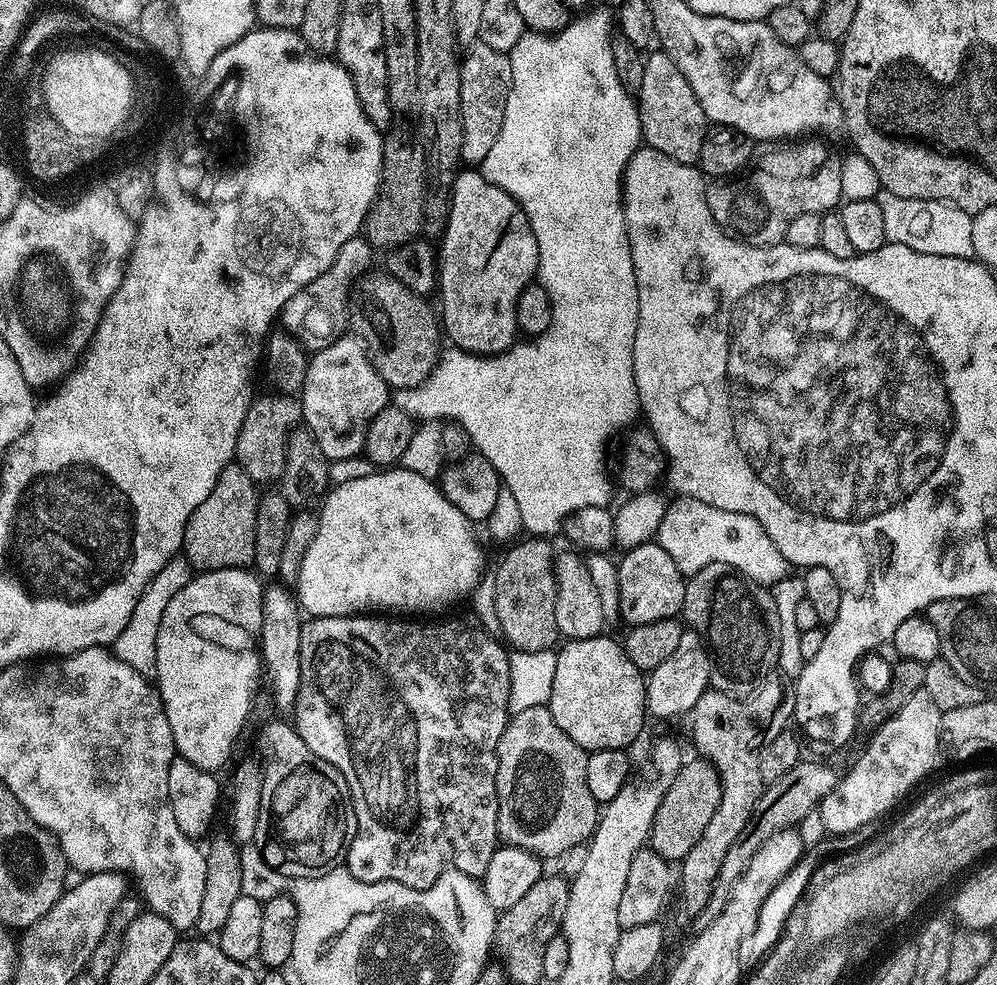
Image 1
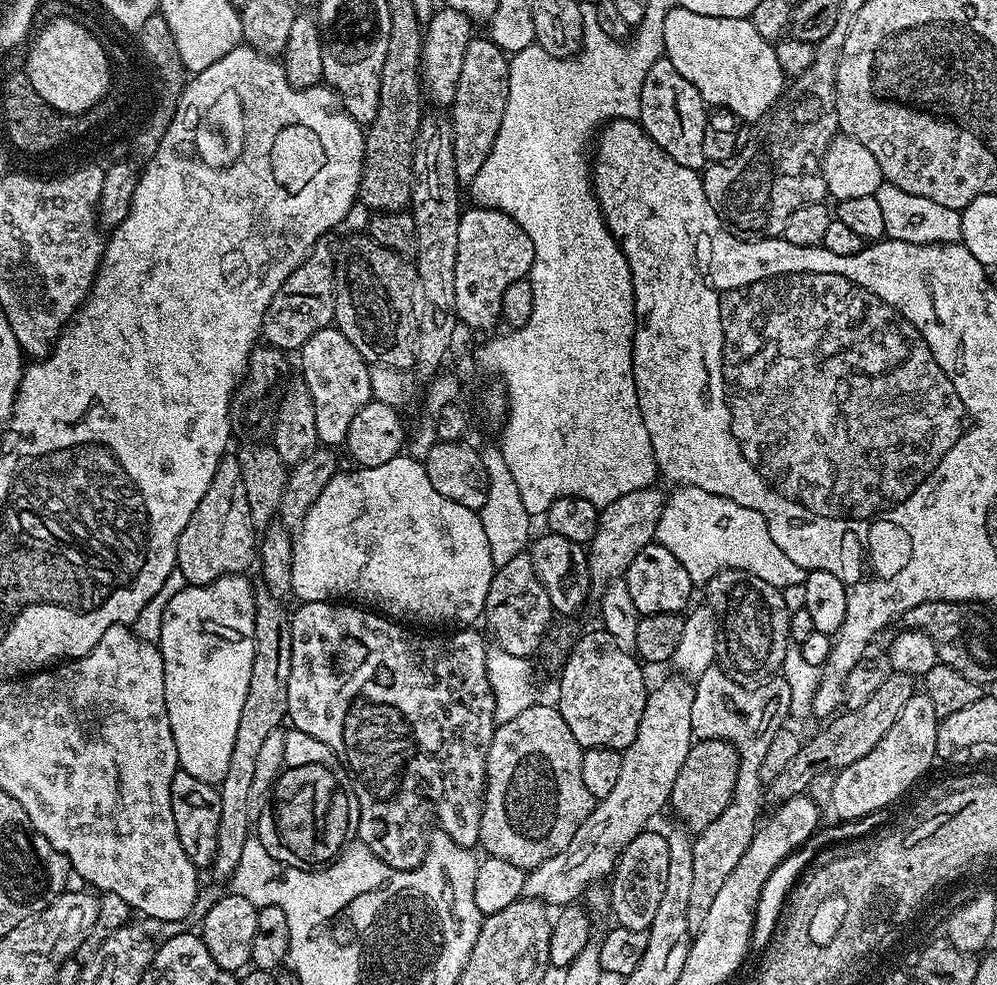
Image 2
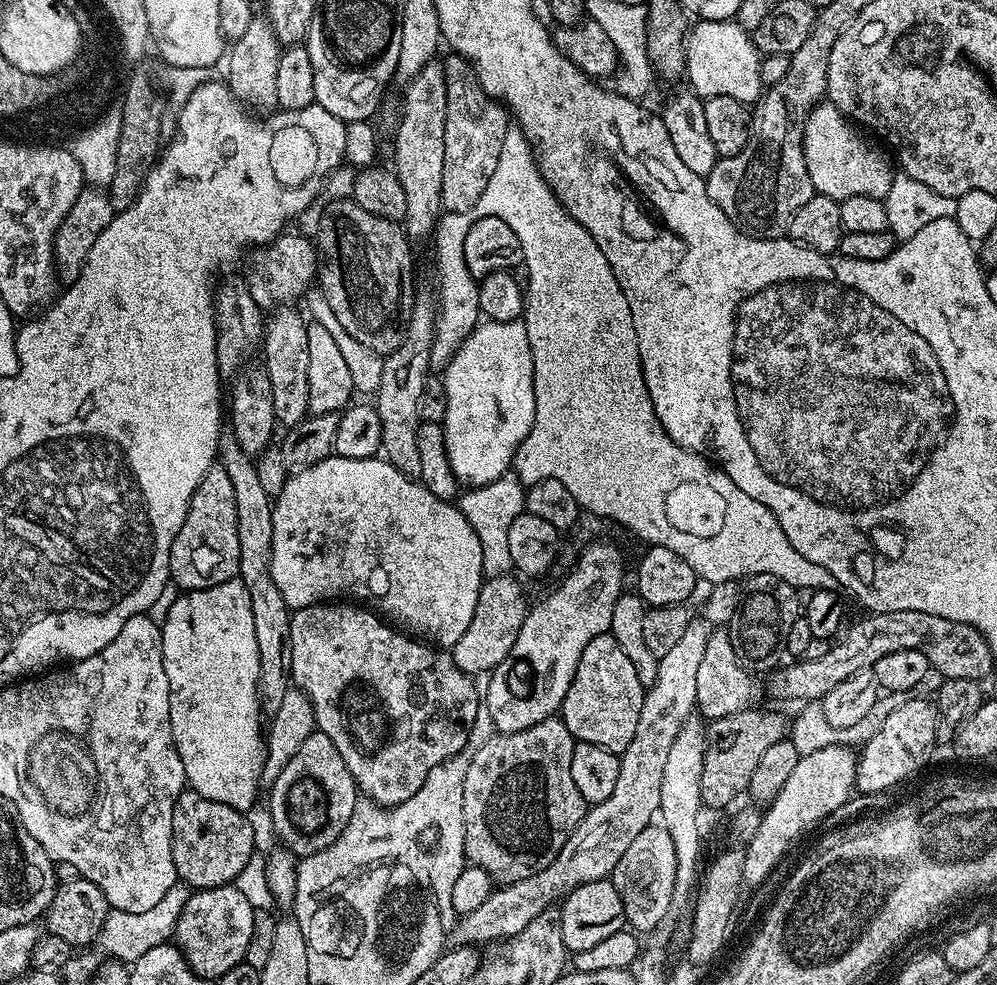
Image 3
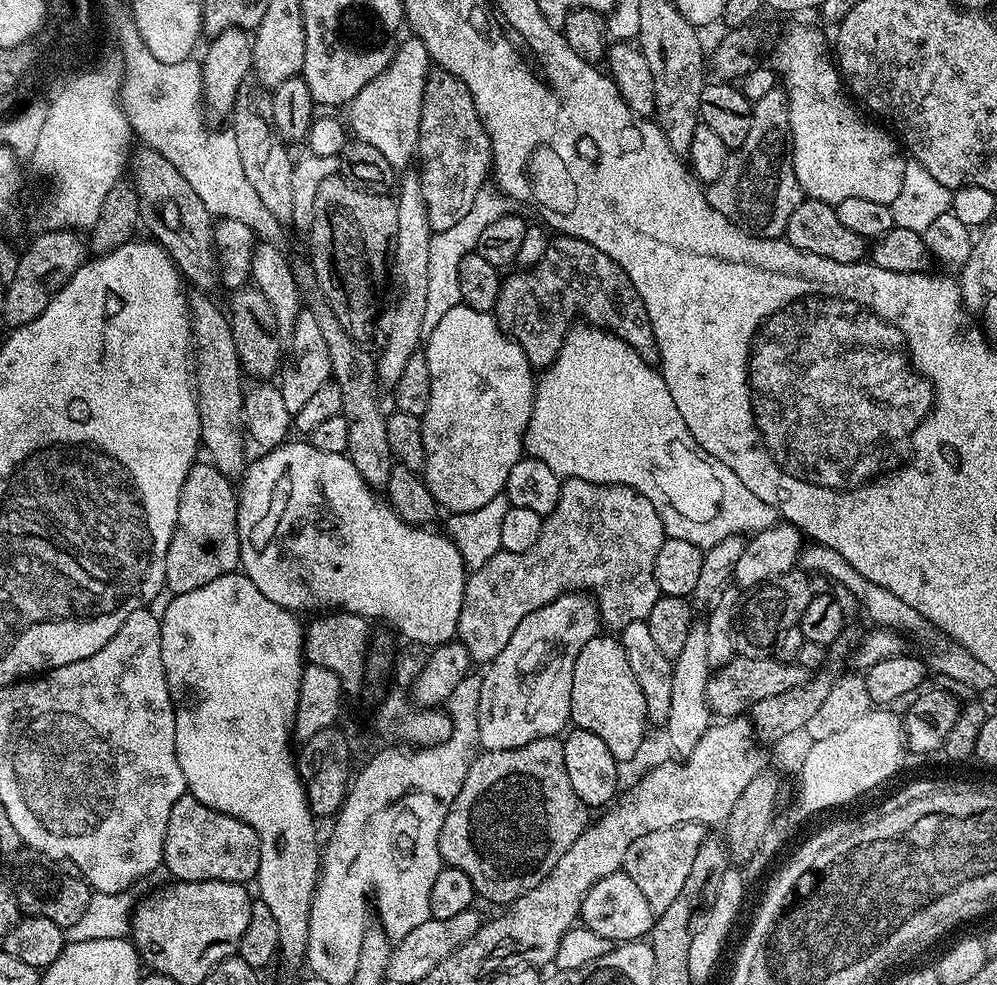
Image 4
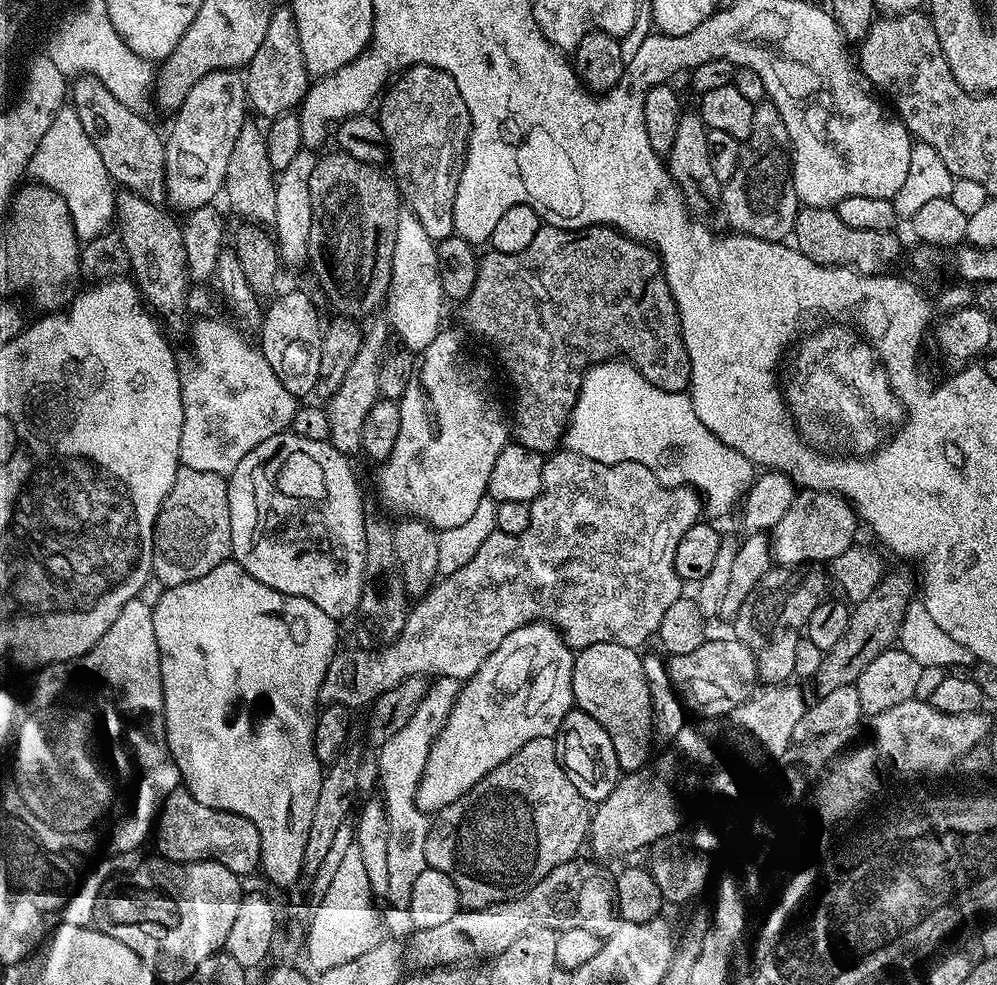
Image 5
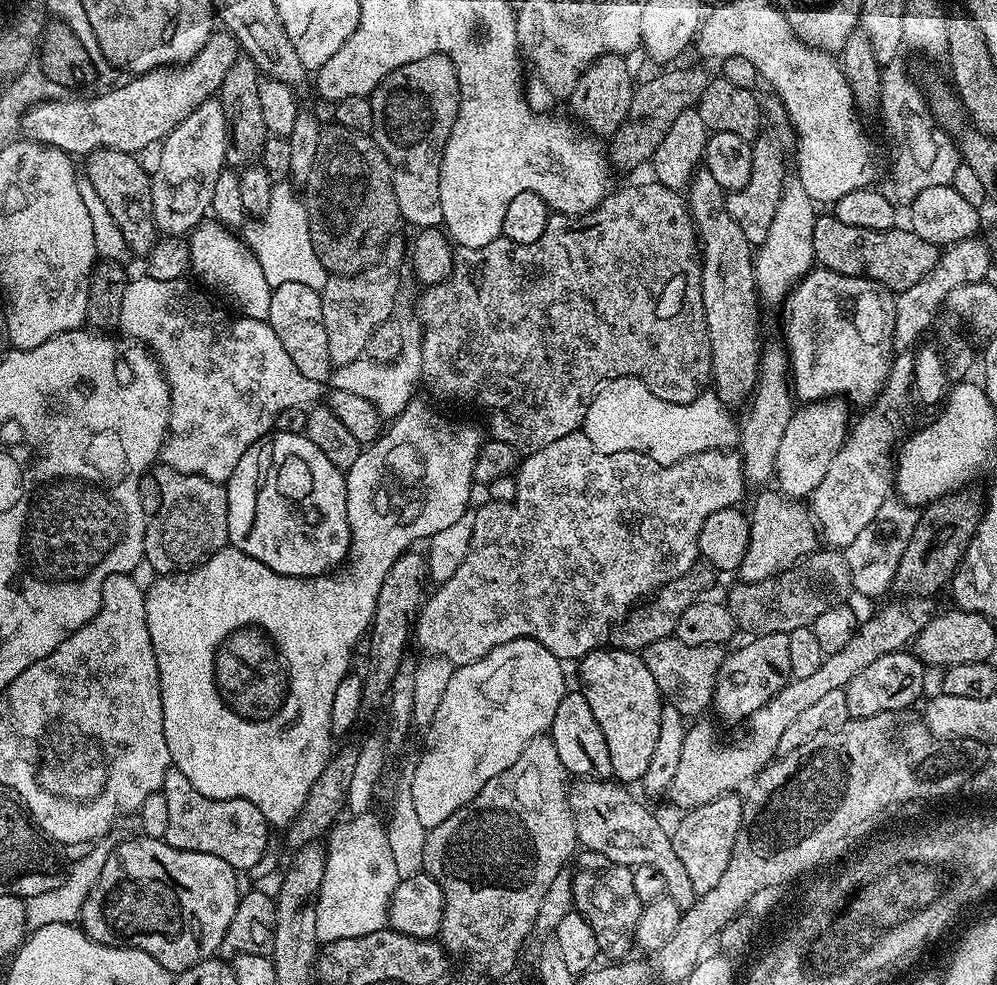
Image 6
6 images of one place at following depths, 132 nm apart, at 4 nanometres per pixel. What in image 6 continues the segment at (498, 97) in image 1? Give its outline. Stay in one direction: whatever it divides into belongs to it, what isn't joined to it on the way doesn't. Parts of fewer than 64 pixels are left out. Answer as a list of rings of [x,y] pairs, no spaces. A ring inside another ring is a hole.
[[[430,54],[426,58],[418,58],[418,62],[406,62],[406,66],[398,66],[390,74],[386,74],[386,78],[382,78],[380,85],[372,91],[370,99],[374,110],[371,135],[392,167],[394,198],[398,202],[401,221],[405,225],[413,224],[413,229],[416,230],[441,227],[444,222],[440,201],[442,154],[446,150],[450,130],[454,130],[460,109],[460,87],[454,62],[450,62],[450,58],[442,54]]]

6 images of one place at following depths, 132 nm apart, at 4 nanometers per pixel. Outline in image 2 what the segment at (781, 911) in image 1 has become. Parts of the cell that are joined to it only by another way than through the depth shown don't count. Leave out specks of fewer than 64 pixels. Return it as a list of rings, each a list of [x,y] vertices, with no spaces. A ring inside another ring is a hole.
[[[884,808],[882,810],[872,811],[870,814],[863,815],[862,818],[858,818],[857,820],[834,822],[832,826],[827,826],[827,824],[823,825],[815,830],[800,848],[796,848],[795,851],[788,855],[787,858],[775,868],[774,873],[770,874],[765,885],[762,886],[762,892],[759,894],[758,908],[755,911],[754,930],[751,932],[751,947],[753,949],[758,948],[757,950],[764,950],[767,947],[787,896],[798,879],[800,879],[802,873],[813,863],[817,853],[826,847],[867,837],[891,821],[892,814],[890,813],[891,811],[889,809]]]

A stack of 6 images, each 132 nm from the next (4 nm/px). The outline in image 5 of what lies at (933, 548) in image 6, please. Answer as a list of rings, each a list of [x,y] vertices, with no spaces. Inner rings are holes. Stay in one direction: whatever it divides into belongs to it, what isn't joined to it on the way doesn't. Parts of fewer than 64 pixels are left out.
[[[896,572],[893,576],[885,575],[876,589],[864,601],[858,601],[851,609],[850,626],[846,626],[846,634],[830,649],[824,653],[824,661],[814,678],[816,696],[830,694],[830,690],[838,690],[838,686],[850,686],[856,679],[882,654],[897,643],[900,627],[908,609],[909,600],[914,596],[914,580],[902,573]]]

